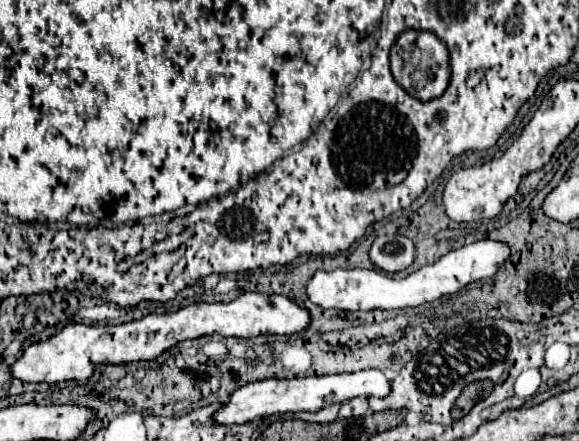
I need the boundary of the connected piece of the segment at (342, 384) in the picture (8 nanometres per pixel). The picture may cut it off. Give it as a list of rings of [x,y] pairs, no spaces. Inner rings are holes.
[[[379,369],[355,371],[355,373],[339,373],[339,375],[323,375],[323,377],[295,377],[295,379],[263,379],[253,381],[239,387],[229,405],[223,405],[213,417],[221,425],[247,423],[255,417],[275,415],[275,413],[297,413],[297,411],[321,411],[333,403],[343,403],[353,397],[387,397],[391,389],[391,381]]]

